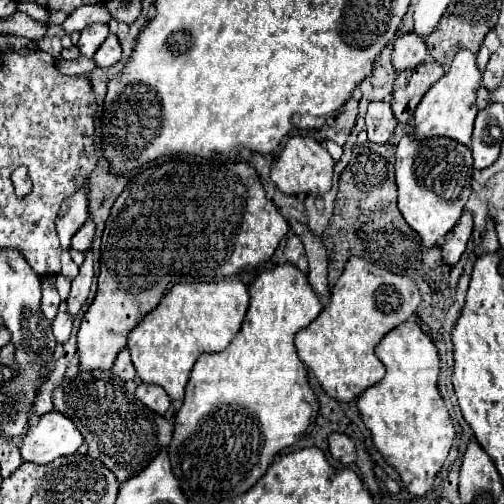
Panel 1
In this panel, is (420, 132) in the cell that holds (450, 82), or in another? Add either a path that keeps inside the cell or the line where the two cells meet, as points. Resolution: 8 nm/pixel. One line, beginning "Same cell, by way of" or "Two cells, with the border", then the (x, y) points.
Same cell, by way of (437, 108)

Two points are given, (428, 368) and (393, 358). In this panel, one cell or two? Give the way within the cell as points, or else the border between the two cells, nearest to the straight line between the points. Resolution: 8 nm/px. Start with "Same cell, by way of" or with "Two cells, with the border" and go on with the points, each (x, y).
Same cell, by way of (412, 362)

